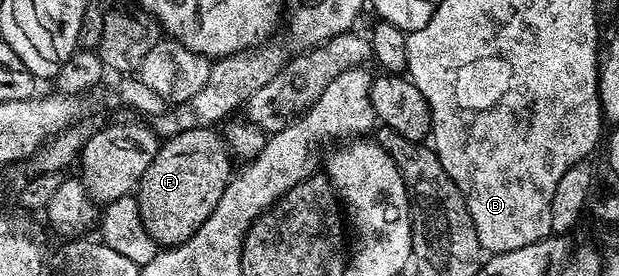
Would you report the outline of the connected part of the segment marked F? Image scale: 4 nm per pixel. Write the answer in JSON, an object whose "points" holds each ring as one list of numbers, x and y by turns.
{"points":[[194,127,162,140,157,157,145,169,137,188,141,221,160,248,184,243,205,225,231,180,231,163,233,156,226,139,210,127]]}

